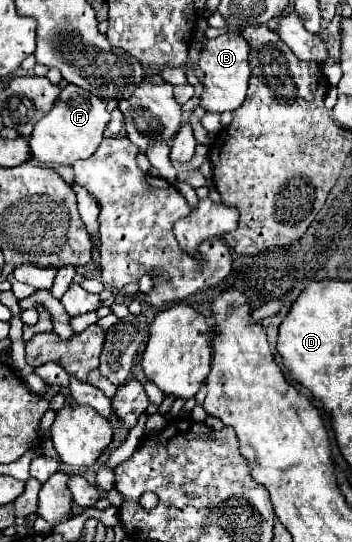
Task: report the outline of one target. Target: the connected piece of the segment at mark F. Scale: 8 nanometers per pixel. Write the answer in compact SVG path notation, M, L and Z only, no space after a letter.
M67 84L53 108L35 124L35 130L29 136L29 146L37 162L43 164L61 164L71 166L77 160L89 158L103 140L103 130L109 124L109 112L101 98L81 90L73 84Z

